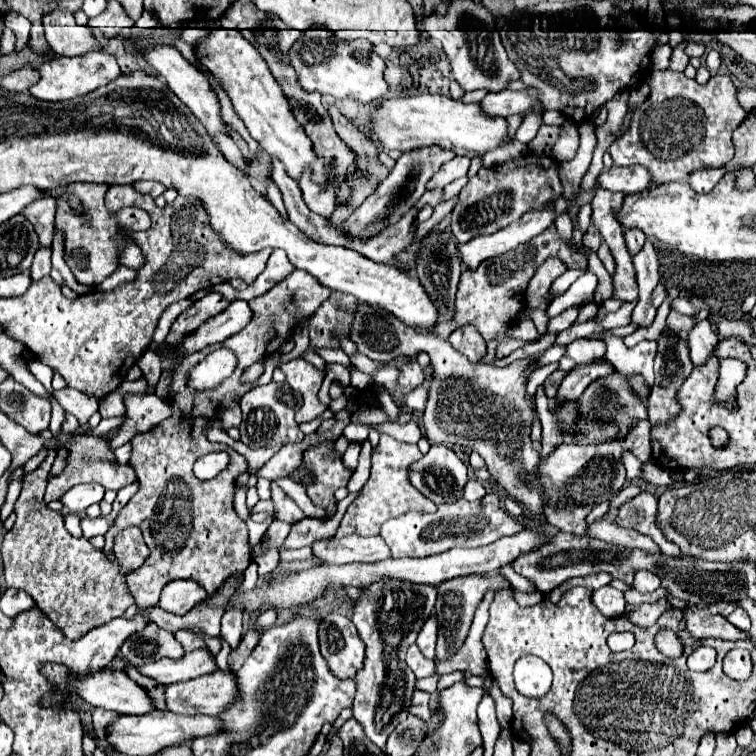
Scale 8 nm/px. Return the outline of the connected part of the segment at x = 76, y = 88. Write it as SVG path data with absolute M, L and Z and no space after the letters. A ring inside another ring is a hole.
M89 52L89 54L73 56L73 58L57 56L57 58L45 60L39 68L39 74L41 74L41 80L35 86L31 86L29 92L39 100L59 102L59 100L71 100L71 98L89 94L89 92L97 90L99 86L107 86L109 82L113 82L115 78L121 76L121 70L119 70L119 64L115 62L115 58L111 54Z

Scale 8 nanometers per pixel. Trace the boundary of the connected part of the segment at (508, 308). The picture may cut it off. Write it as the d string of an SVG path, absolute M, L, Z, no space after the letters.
M551 226L551 230L545 230L543 234L539 234L529 244L523 244L517 250L511 250L511 252L507 252L503 256L483 260L477 270L463 270L461 282L459 282L459 290L457 290L457 298L455 298L455 320L435 326L431 334L447 340L451 330L455 330L455 328L459 328L463 324L473 324L481 332L481 336L485 340L499 338L497 358L509 356L511 352L519 347L533 343L534 341L505 340L505 336L507 336L507 330L513 326L513 322L517 318L517 312L523 308L523 292L527 288L527 282L535 274L537 266L543 264L549 256L557 256L559 260L563 260L563 264L567 264L573 270L585 270L587 268L585 256L579 254L577 250L573 250L571 246L567 246L557 236L555 226Z

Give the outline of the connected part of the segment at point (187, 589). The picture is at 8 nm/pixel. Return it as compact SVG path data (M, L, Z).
M177 580L163 588L159 606L171 614L187 614L197 602L203 600L203 596L207 596L207 592L195 580Z

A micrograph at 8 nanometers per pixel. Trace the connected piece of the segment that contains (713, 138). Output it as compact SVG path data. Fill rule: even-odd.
M652 70L647 80L651 93L649 98L633 110L629 128L611 144L609 152L617 166L633 166L643 164L651 170L655 178L655 186L663 182L685 182L687 174L697 168L719 168L725 166L733 158L731 134L733 130L747 118L747 110L737 100L737 88L729 76L715 74L709 78L705 86L689 80L683 72L673 70Z

